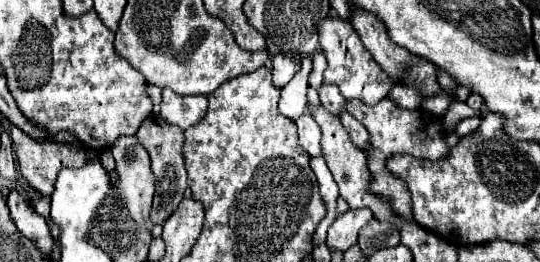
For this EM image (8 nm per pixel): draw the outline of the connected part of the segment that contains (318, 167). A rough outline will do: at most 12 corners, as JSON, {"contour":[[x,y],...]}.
{"contour":[[323,157],[309,161],[323,197],[325,213],[315,243],[323,243],[337,219],[339,189]]}

